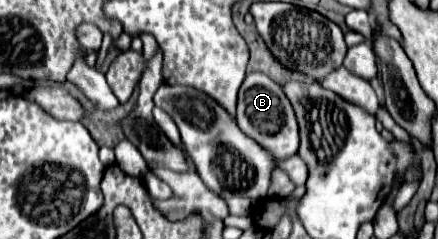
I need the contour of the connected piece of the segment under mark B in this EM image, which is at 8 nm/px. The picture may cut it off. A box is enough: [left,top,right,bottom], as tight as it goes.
[237,72,299,160]

